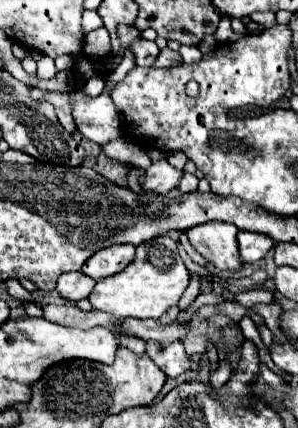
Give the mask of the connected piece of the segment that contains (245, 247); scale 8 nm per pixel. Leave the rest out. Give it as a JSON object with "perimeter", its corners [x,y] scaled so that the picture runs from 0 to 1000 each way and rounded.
{"perimeter":[[[799,542],[805,593],[819,612],[859,612],[893,598],[893,589],[926,570],[906,551],[872,542]]]}

